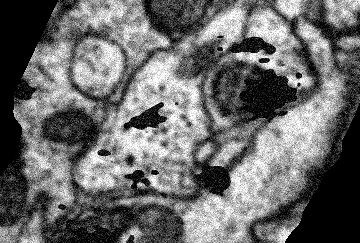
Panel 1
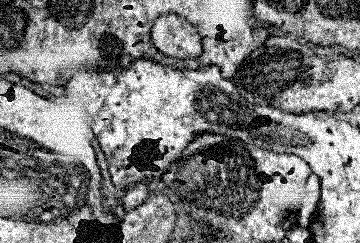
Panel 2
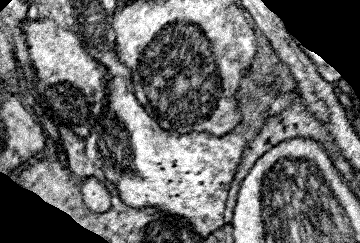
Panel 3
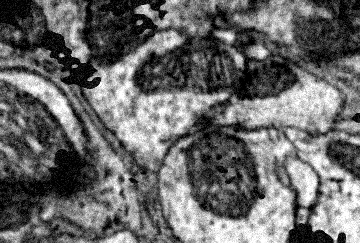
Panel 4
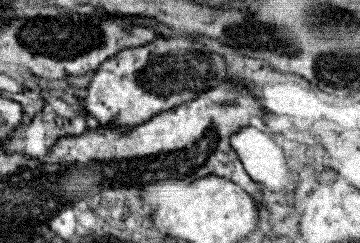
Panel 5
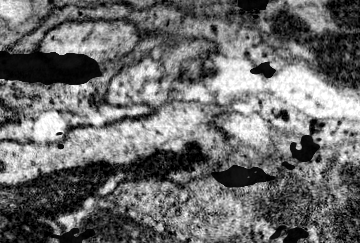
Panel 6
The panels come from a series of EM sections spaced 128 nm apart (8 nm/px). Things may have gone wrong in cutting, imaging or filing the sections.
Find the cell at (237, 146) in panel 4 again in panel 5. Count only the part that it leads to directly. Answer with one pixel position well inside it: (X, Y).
(213, 213)

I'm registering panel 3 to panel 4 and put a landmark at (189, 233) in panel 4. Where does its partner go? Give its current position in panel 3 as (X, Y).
(247, 65)

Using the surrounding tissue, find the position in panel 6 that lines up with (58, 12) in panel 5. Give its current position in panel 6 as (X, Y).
(74, 9)

